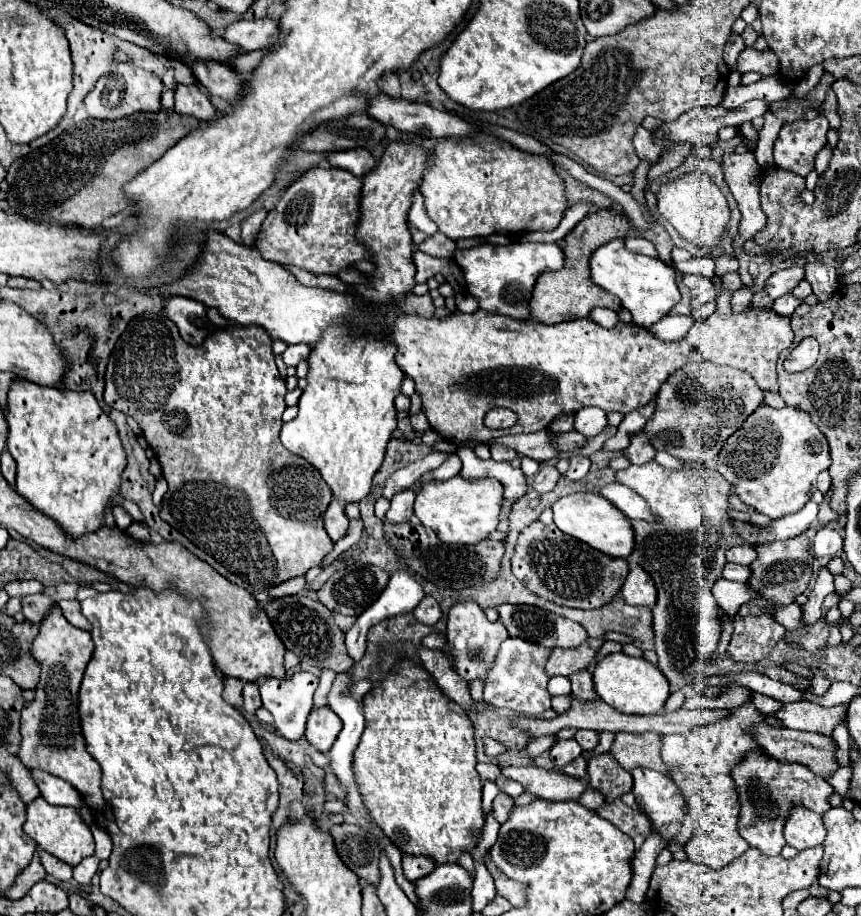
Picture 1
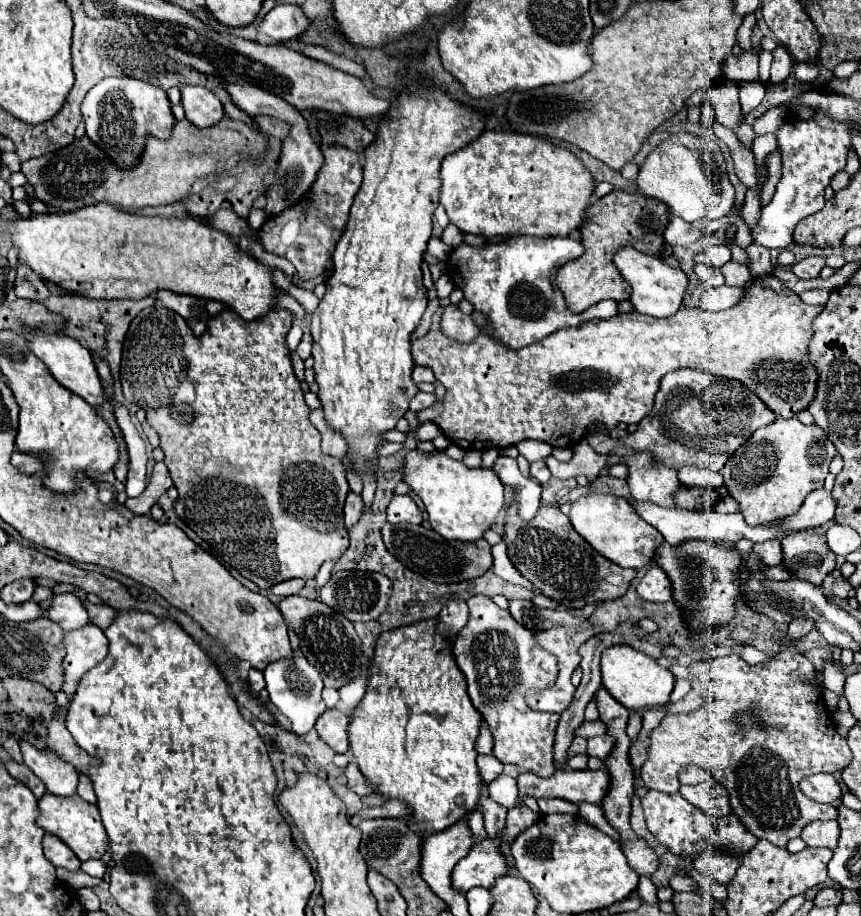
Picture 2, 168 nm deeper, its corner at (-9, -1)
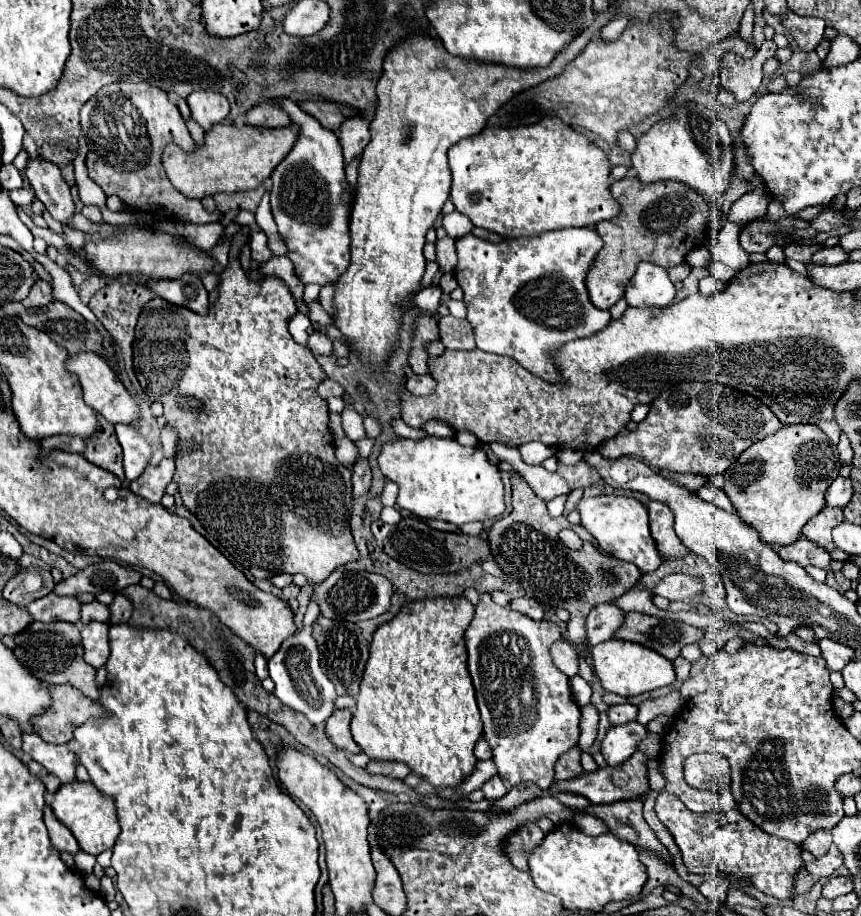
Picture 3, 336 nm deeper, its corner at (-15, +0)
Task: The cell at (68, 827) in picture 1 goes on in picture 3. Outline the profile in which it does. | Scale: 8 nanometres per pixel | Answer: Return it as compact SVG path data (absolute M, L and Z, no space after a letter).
M80 782L74 784L62 784L60 790L54 794L50 802L56 818L70 828L70 832L76 836L80 848L88 854L98 856L104 850L110 850L120 834L120 826L116 820L116 806L110 796L104 796L92 782Z

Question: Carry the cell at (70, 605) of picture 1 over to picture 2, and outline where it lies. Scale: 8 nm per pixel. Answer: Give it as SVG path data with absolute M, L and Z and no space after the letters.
M84 599L82 605L84 605L84 609L86 609L88 617L90 617L90 623L94 623L96 627L106 629L112 623L112 619L114 619L114 609L112 607L108 607L104 603L102 605L94 605L88 599Z

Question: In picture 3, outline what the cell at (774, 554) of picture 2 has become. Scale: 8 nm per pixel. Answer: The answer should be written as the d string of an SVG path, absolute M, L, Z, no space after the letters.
M804 536L790 546L776 548L776 552L782 560L792 560L792 562L798 562L800 566L812 564L812 566L830 570L830 554L824 548L820 548L818 544L812 544L812 540L808 540Z

